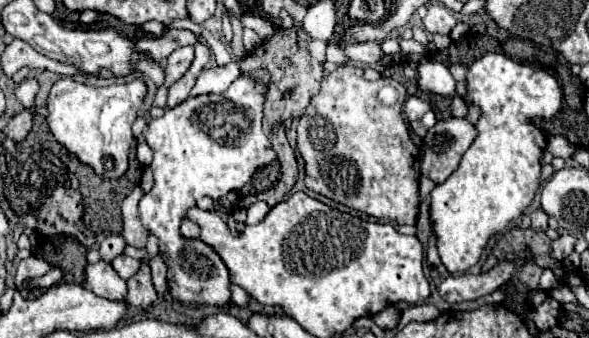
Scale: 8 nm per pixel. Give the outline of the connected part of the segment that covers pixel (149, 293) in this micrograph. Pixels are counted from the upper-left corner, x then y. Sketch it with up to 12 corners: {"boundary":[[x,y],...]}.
{"boundary":[[149,261],[127,279],[127,303],[147,309],[157,291]]}

